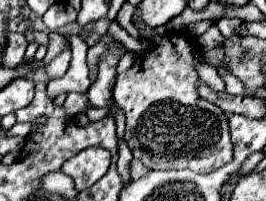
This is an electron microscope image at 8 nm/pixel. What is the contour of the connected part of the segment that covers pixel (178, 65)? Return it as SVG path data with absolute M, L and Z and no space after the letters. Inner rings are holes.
M139 28L141 40L151 40L151 48L137 54L133 68L129 68L127 72L121 72L113 88L113 100L127 116L125 142L129 144L129 150L133 152L133 156L139 158L151 170L191 168L195 172L211 172L213 168L227 164L233 150L231 150L229 122L225 112L221 112L221 108L197 96L199 76L193 66L195 66L195 60L199 58L199 50L193 38L187 34L155 36L151 32L153 28Z

